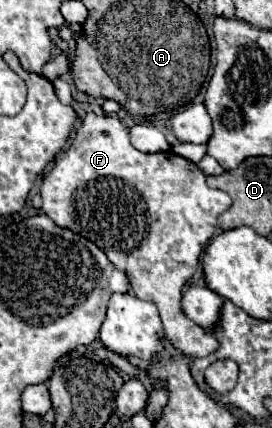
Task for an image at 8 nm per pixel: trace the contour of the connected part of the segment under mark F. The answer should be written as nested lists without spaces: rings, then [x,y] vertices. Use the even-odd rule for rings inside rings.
[[[90,112],[68,152],[44,176],[40,196],[46,216],[96,242],[108,260],[128,274],[132,292],[140,300],[156,304],[166,344],[194,358],[208,356],[218,348],[218,340],[180,310],[182,286],[196,272],[200,252],[216,232],[216,216],[232,204],[228,194],[206,186],[206,176],[194,162],[174,152],[144,154],[130,144],[128,128],[118,118],[100,118]]]

